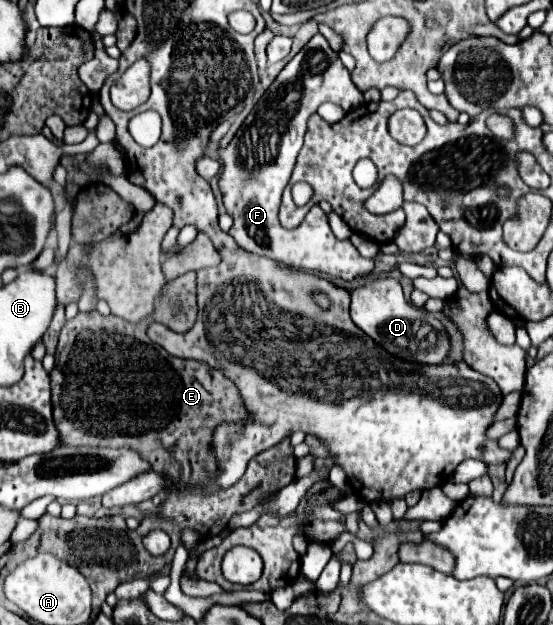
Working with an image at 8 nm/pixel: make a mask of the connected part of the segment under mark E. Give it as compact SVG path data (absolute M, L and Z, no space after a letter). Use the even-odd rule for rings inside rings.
M188 272L188 274L180 276L180 278L176 278L174 282L170 282L170 284L166 286L166 290L162 292L162 296L156 298L156 310L154 310L154 314L152 314L150 318L138 322L138 324L130 324L130 322L126 322L126 320L122 320L122 318L116 318L116 316L100 316L96 310L90 312L90 314L78 314L74 320L66 322L66 326L64 326L62 332L60 332L58 350L56 350L56 356L54 356L54 358L56 358L56 366L54 366L52 374L50 374L50 380L52 380L52 406L54 406L54 422L56 422L56 428L58 428L60 438L64 440L66 446L108 446L108 448L126 446L126 448L138 450L138 452L152 464L152 468L158 470L158 472L162 474L162 478L166 480L166 490L168 490L170 494L168 494L168 498L164 500L164 504L192 504L192 518L210 518L210 536L218 536L218 534L222 534L224 528L228 526L230 516L232 516L234 512L240 512L240 510L242 510L242 502L244 502L244 498L246 498L250 492L256 492L256 498L260 498L260 496L266 496L266 494L270 494L270 492L276 492L276 488L284 488L286 484L290 484L290 482L294 480L294 474L296 474L296 456L294 456L294 448L292 448L292 444L290 444L290 434L288 434L284 440L280 440L280 444L276 444L276 446L272 446L272 448L260 452L260 454L248 464L248 470L244 472L244 476L242 476L236 484L232 484L230 488L224 488L224 490L216 490L216 492L212 492L212 494L206 494L206 492L204 492L204 484L212 484L212 482L216 480L216 474L218 474L218 460L216 460L214 450L212 450L212 436L214 436L216 426L220 426L222 422L244 422L244 420L250 418L250 412L248 412L248 408L244 406L244 400L242 400L240 390L236 388L236 384L232 384L232 380L228 380L220 370L210 368L208 364L204 364L204 362L200 362L200 360L174 358L174 356L170 356L162 346L154 344L154 342L148 338L148 334L146 334L146 328L148 328L148 324L152 324L152 322L160 322L160 324L164 324L166 328L170 328L170 330L174 330L174 332L188 332L188 330L192 328L192 324L196 322L196 316L198 316L198 306L196 306L196 274L194 274L194 272ZM170 298L176 298L176 300L182 302L182 308L184 308L184 310L180 312L178 318L174 318L174 316L170 314L170 310L168 310ZM210 460L216 460L216 470L208 474L208 472L202 470L202 464L210 464Z

